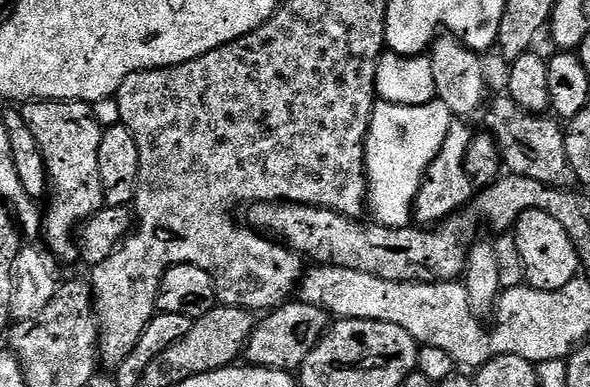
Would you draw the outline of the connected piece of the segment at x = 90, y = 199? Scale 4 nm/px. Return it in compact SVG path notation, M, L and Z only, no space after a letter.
M29 101L21 112L41 147L43 168L47 171L47 209L45 205L41 233L44 238L47 236L50 256L56 262L71 265L80 260L77 234L81 226L104 208L101 171L97 168L97 147L101 147L104 126L86 101Z

